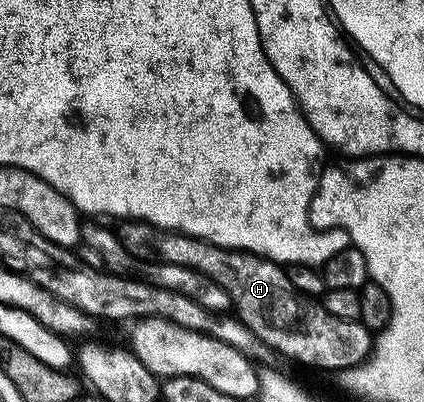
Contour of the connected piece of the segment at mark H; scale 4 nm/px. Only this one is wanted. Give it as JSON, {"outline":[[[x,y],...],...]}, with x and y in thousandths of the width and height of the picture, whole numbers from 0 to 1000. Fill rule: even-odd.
{"outline":[[[300,545],[281,552],[276,562],[278,597],[292,609],[292,619],[302,619],[302,629],[311,629],[316,647],[361,647],[370,637],[384,654],[434,659],[434,669],[469,674],[509,699],[509,709],[519,709],[519,719],[538,729],[550,781],[575,808],[585,808],[594,828],[604,828],[620,866],[637,871],[639,863],[642,871],[658,873],[660,881],[677,883],[722,913],[752,913],[755,920],[781,928],[835,913],[870,883],[877,861],[875,823],[844,799],[809,799],[804,789],[774,779],[774,769],[764,769],[764,759],[748,741],[708,729],[708,719],[698,719],[698,709],[689,709],[689,699],[675,687],[675,664],[658,659],[649,647],[594,624],[552,624],[531,609],[493,604],[469,587],[439,585],[417,570],[375,570],[356,555],[335,555],[328,545]]]}

